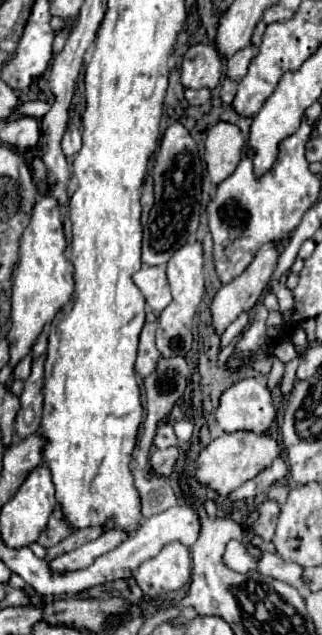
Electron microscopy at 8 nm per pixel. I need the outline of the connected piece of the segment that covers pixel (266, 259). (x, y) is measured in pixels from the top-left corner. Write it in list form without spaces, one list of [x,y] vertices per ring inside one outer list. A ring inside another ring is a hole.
[[[273,243],[263,245],[263,247],[259,249],[259,253],[255,255],[253,263],[251,263],[239,277],[235,277],[231,283],[223,285],[223,287],[215,293],[215,297],[213,297],[209,309],[211,309],[213,327],[215,327],[215,333],[217,333],[217,335],[221,335],[241,313],[251,311],[251,309],[255,307],[255,303],[259,301],[259,297],[261,297],[265,285],[269,283],[269,279],[271,279],[271,275],[273,275],[273,271],[275,271],[277,259],[279,259],[279,249],[277,249]]]

